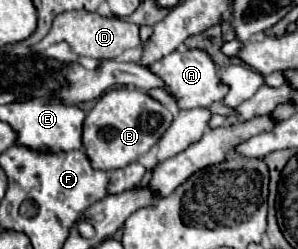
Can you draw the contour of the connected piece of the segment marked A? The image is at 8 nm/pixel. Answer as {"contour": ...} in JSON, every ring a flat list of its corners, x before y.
{"contour":[[187,49,187,51,173,51,165,55,163,59,155,61,149,67,153,73,157,73,167,89,177,97,179,109,193,109,193,107,207,107,209,101,223,101,223,97,229,91,229,85,225,85,219,77,219,67,213,61,213,57,203,49]]}

